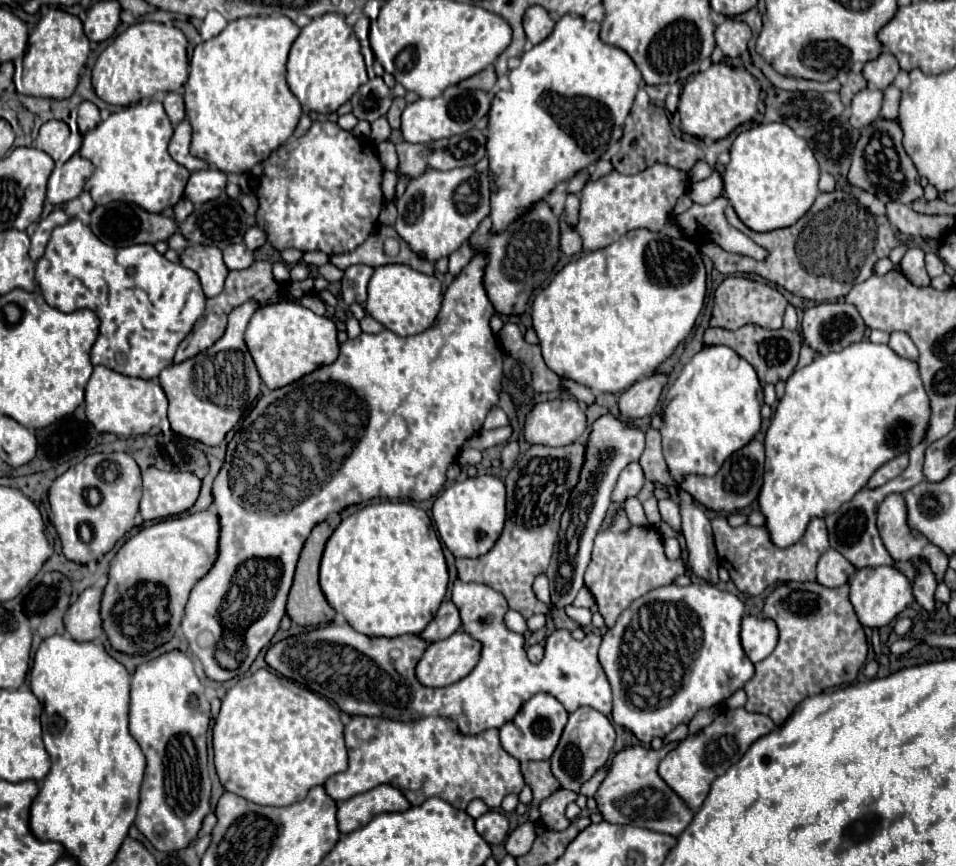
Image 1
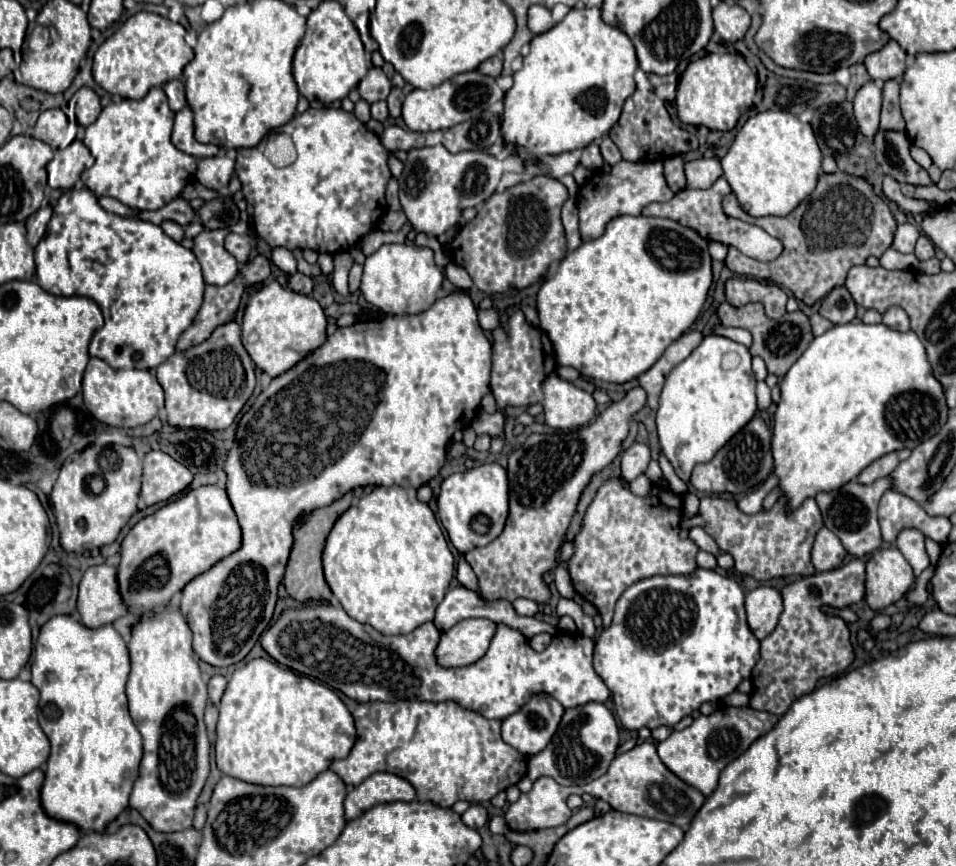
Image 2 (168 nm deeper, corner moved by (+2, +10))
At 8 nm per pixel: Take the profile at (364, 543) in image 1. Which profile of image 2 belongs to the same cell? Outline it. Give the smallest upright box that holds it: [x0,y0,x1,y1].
[322,486,454,634]

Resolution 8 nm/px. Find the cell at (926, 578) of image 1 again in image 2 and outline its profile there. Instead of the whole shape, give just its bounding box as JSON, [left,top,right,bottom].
[896,528,930,576]

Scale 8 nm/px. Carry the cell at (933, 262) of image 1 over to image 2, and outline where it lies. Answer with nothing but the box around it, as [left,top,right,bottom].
[914,234,934,260]

